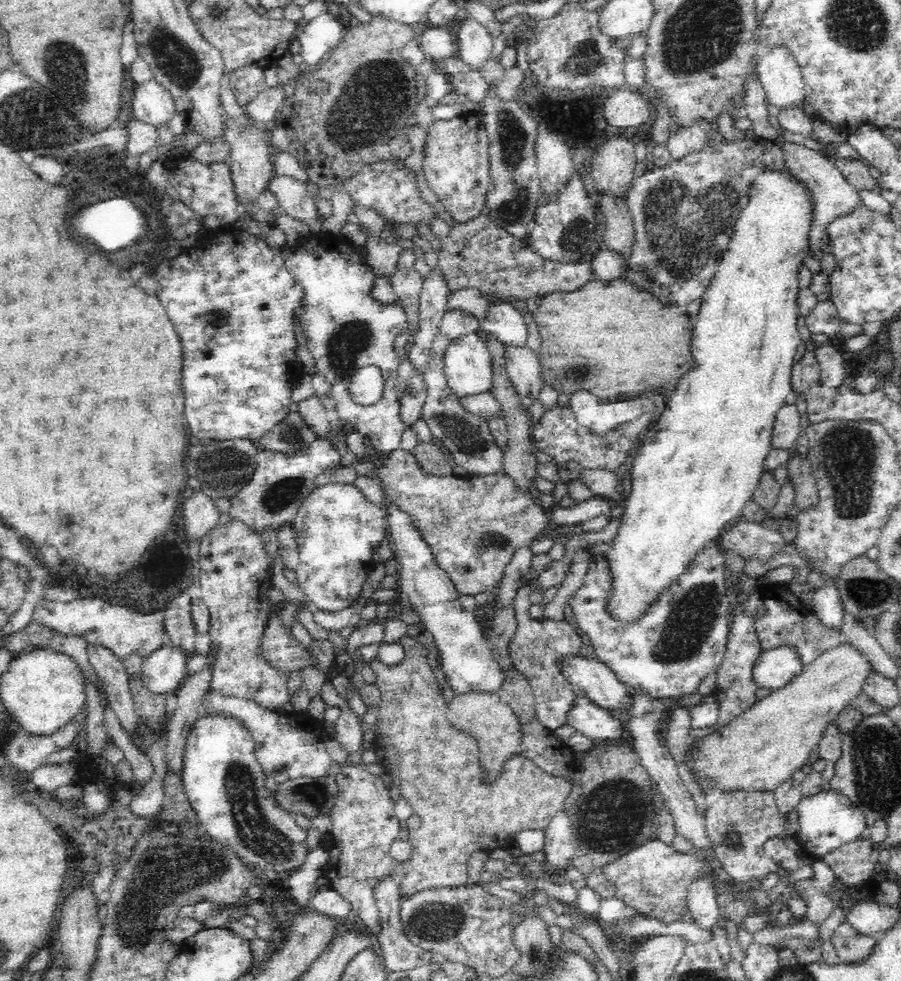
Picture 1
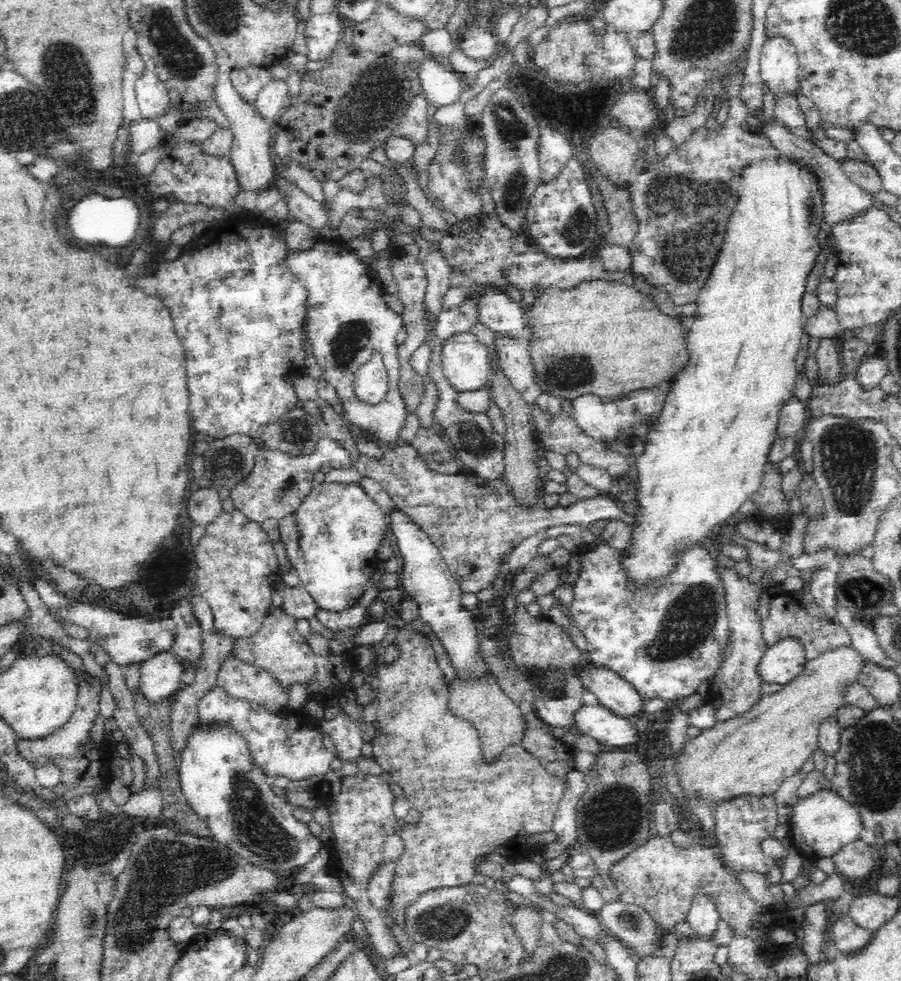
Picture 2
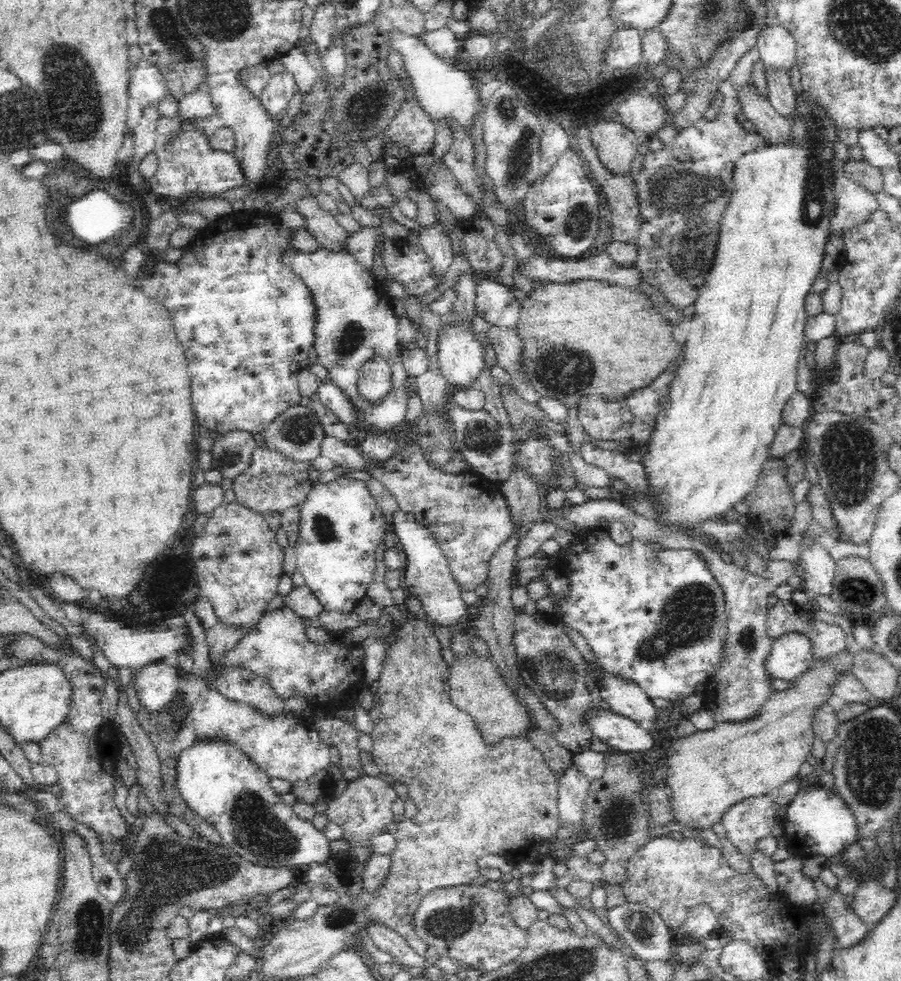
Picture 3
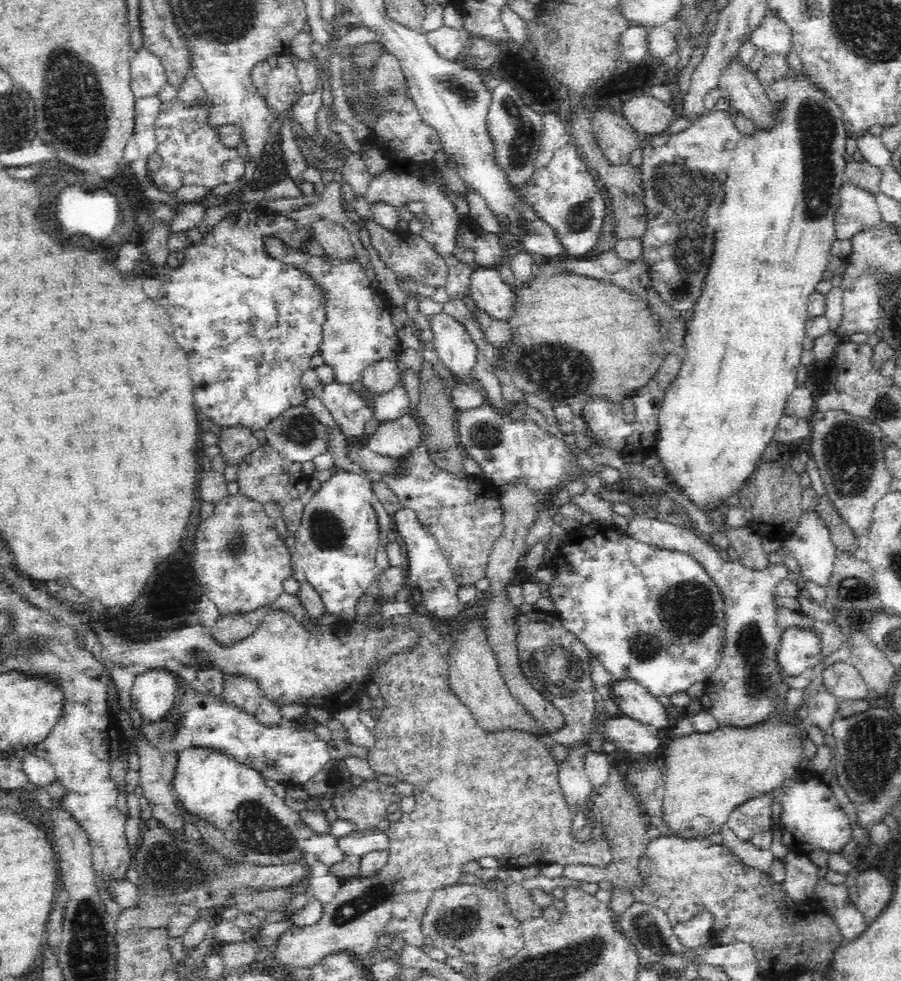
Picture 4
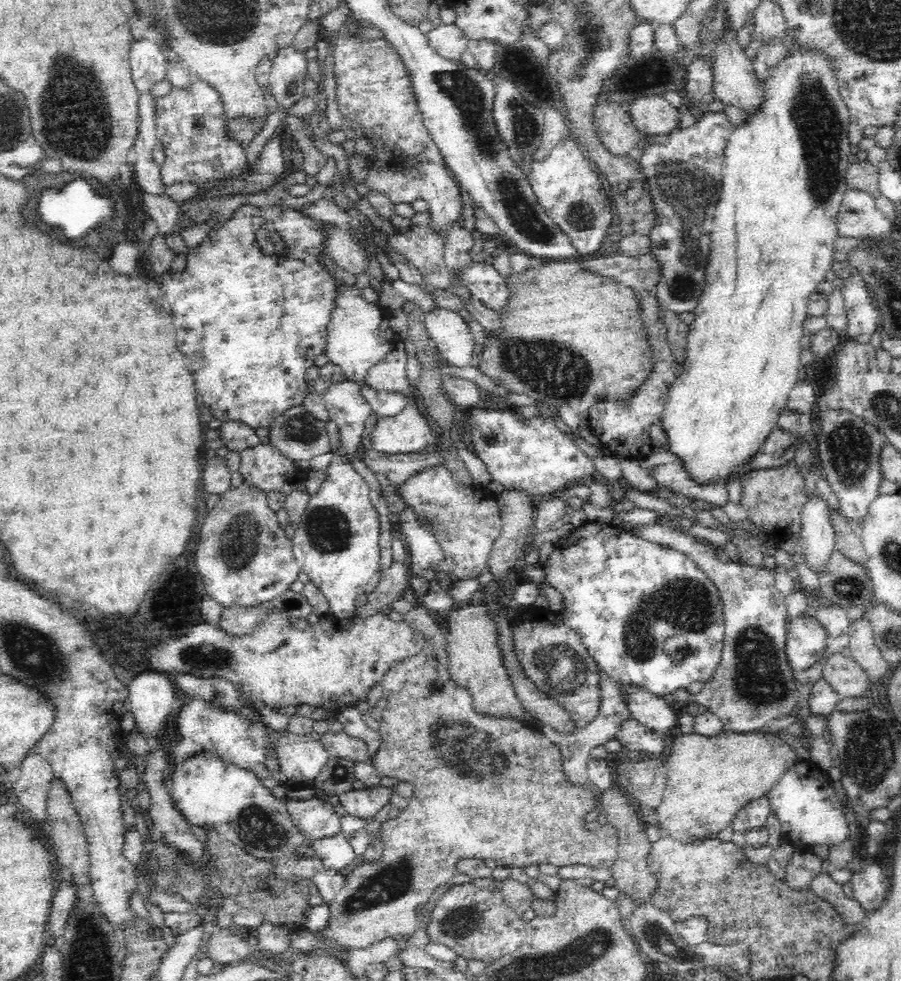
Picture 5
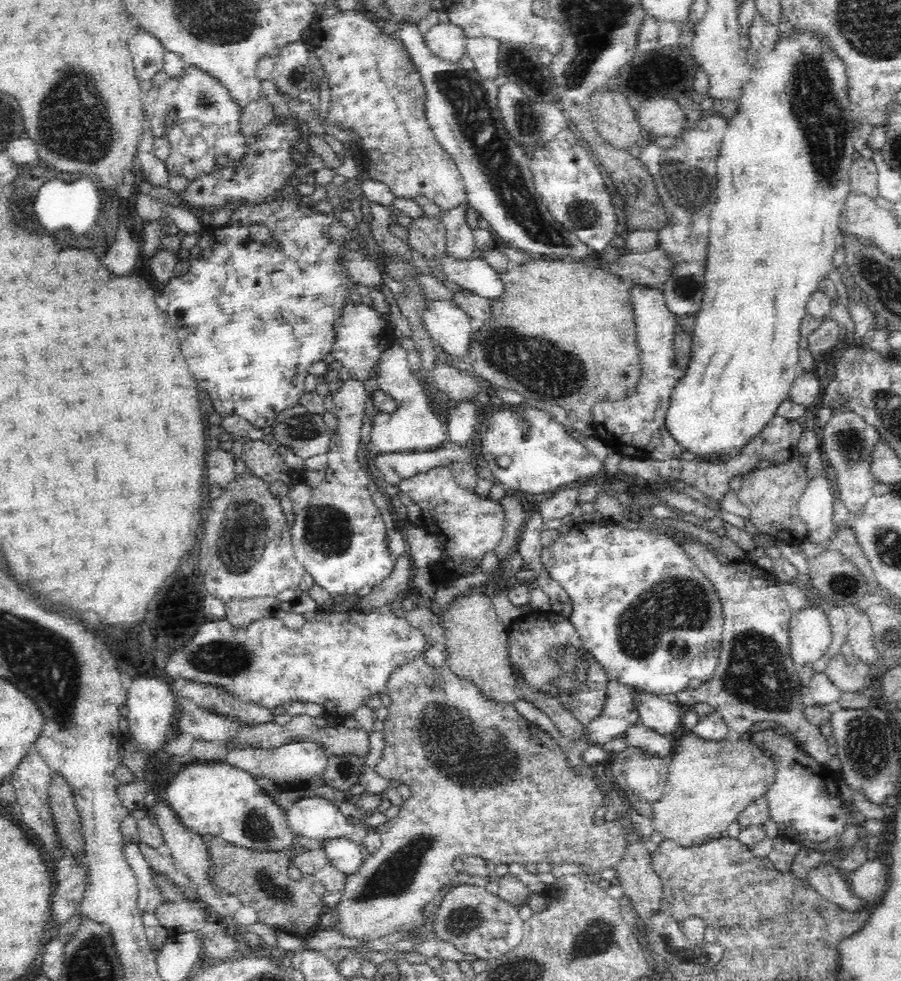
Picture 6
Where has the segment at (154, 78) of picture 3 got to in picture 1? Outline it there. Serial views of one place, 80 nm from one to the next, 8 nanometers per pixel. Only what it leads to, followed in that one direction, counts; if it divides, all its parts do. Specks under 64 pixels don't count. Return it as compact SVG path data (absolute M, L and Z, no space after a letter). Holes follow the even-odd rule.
M156 79L134 85L131 106L136 120L157 127L176 112L171 94Z

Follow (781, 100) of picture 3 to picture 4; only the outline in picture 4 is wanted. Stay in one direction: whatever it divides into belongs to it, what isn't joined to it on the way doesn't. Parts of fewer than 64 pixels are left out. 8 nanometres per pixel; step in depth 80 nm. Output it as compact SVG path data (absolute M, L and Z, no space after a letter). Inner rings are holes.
M765 54L762 58L757 78L770 102L780 102L786 98L786 84L782 78L788 70L787 56L783 54L772 54L772 56Z

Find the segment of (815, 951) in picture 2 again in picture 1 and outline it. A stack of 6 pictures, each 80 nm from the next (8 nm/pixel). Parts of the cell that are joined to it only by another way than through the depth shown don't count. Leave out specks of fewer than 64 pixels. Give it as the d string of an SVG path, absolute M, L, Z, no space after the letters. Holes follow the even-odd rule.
M816 859L816 864L812 865L812 869L814 869L812 880L797 880L790 884L794 888L793 895L798 895L799 899L806 902L804 918L820 926L836 908L836 903L828 898L828 888L836 878L832 867L821 859Z

